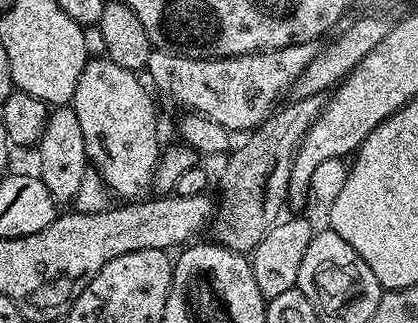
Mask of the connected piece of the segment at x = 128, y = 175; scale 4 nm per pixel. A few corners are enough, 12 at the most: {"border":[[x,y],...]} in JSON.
{"border":[[93,56],[70,108],[91,168],[120,199],[162,152],[153,94]]}

